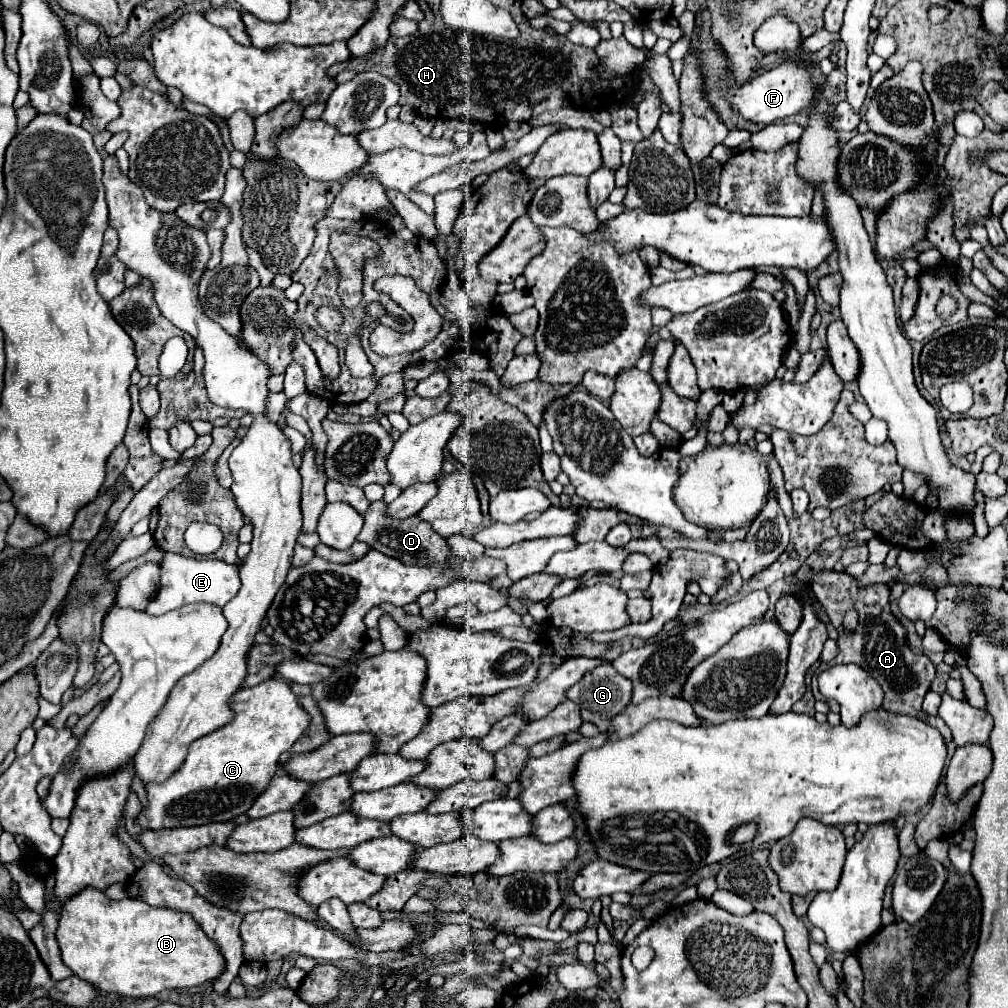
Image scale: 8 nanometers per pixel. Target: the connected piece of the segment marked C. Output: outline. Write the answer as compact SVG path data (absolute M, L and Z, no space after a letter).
M269 679L255 687L239 689L237 695L229 699L229 705L235 713L231 723L213 731L213 735L195 739L189 745L189 753L183 765L169 779L165 779L163 783L145 785L147 807L141 809L137 817L137 823L141 825L141 829L147 829L147 823L151 823L151 829L205 825L205 823L215 823L215 821L229 821L245 813L249 803L253 803L257 795L265 791L265 787L269 785L269 779L275 775L277 765L279 765L279 755L287 751L301 737L301 731L305 731L305 727L309 725L309 715L301 709L289 685L279 679Z

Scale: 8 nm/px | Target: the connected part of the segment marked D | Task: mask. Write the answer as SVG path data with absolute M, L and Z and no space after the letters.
M375 501L369 505L363 519L365 519L365 523L363 523L363 529L357 537L357 541L363 541L369 547L373 547L385 555L399 559L405 565L427 565L427 567L449 569L449 563L453 561L451 547L447 545L447 541L443 537L433 533L433 529L425 521L421 521L417 515L409 517L409 519L385 517L385 503Z

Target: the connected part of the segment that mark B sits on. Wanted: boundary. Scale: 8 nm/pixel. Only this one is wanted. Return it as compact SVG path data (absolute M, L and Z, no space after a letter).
M87 887L85 891L73 895L61 907L61 919L57 927L57 941L61 949L63 963L83 981L93 983L101 991L113 991L125 997L151 997L165 989L191 989L207 981L215 981L225 971L225 959L215 941L211 941L199 923L183 911L149 907L145 901L121 899L111 901L105 893Z

